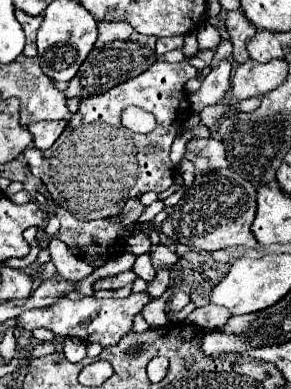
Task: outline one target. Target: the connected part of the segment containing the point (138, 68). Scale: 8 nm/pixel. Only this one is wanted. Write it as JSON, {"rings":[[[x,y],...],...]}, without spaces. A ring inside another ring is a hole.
{"rings":[[[101,21],[99,23],[99,39],[93,45],[91,53],[87,55],[87,59],[83,61],[77,75],[69,81],[65,95],[67,97],[79,97],[79,99],[95,97],[99,93],[113,89],[115,85],[121,85],[123,81],[129,81],[129,79],[141,75],[155,61],[157,61],[157,57],[155,57],[155,37],[147,37],[147,35],[137,33],[125,21],[119,21],[119,23]]]}

